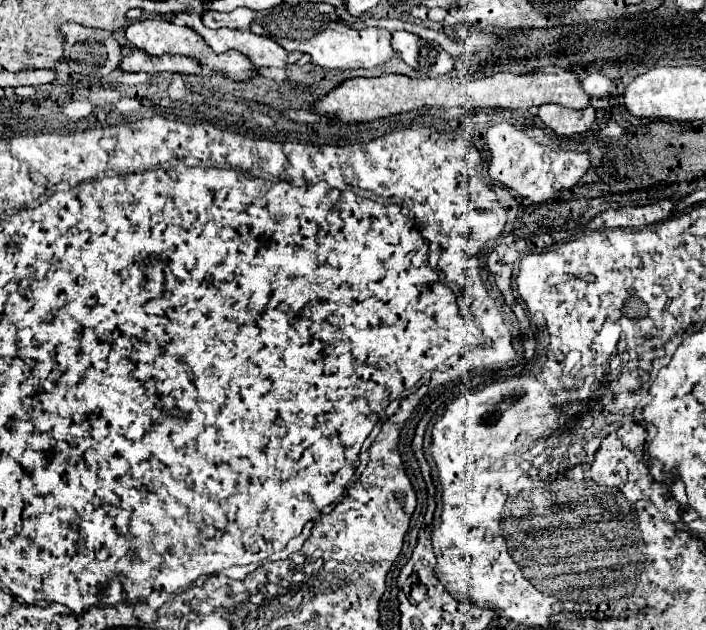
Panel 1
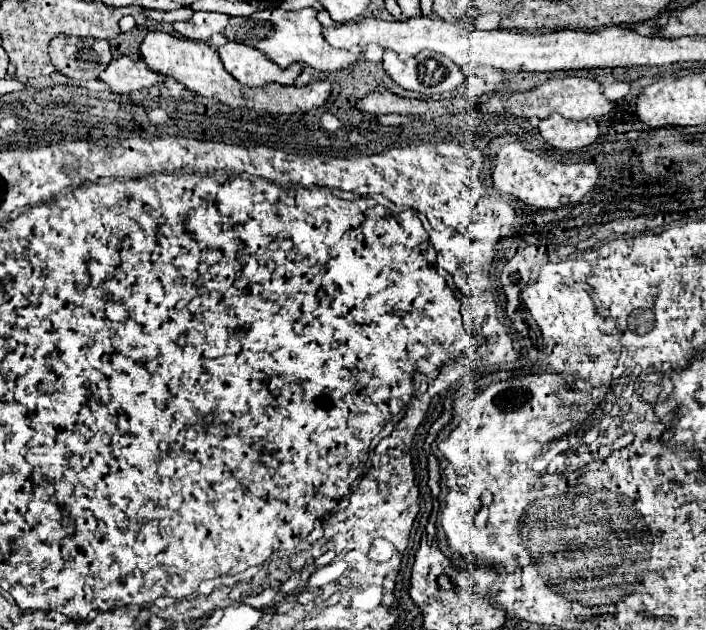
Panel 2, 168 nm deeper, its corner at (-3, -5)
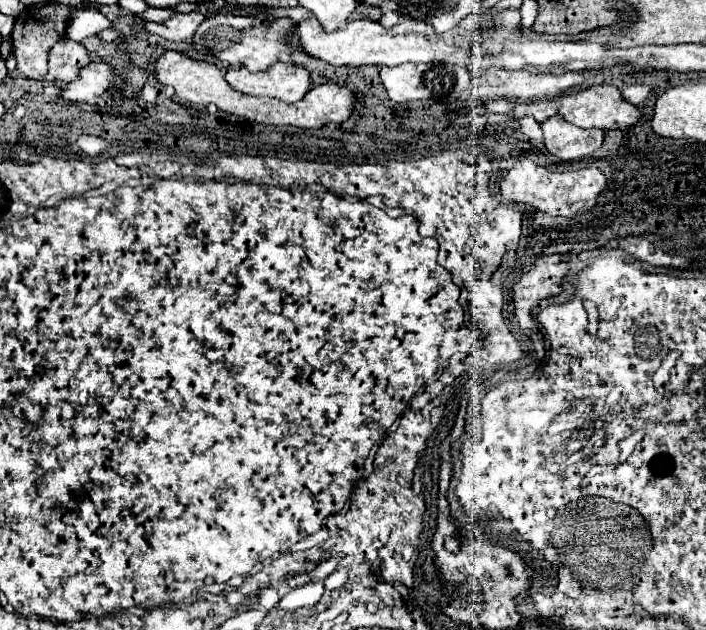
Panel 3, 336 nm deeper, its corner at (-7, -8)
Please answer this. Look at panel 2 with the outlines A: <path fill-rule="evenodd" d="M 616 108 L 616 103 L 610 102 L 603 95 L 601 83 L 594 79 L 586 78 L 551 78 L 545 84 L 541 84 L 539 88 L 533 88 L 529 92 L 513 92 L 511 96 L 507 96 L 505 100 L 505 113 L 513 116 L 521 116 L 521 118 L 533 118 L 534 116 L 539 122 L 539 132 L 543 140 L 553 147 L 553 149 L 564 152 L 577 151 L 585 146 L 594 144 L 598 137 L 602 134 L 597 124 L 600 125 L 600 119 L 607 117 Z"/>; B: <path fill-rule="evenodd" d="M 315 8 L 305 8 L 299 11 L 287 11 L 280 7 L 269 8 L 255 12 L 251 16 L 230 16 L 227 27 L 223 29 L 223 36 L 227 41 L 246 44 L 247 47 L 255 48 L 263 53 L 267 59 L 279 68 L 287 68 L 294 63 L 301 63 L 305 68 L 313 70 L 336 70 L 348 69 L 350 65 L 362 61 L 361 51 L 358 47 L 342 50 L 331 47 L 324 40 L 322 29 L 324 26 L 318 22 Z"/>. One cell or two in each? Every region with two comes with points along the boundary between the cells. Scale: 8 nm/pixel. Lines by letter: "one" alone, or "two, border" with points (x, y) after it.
A: two, border (541, 119), (555, 112), (568, 119), (577, 120), (591, 117), (599, 120)
B: one

